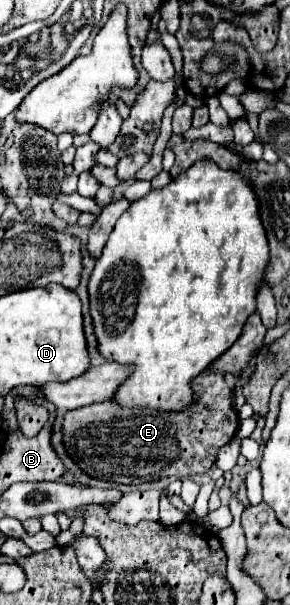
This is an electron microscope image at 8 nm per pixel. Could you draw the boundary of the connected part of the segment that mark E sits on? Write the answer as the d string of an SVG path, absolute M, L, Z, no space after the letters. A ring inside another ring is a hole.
M200 373L192 379L192 391L192 403L182 411L174 411L176 415L160 413L158 409L148 407L128 409L118 405L114 399L68 411L64 417L64 445L86 473L124 485L140 485L146 481L158 481L166 477L184 479L194 473L206 473L216 461L216 449L236 435L238 413L230 403L232 391L228 389L222 373Z

